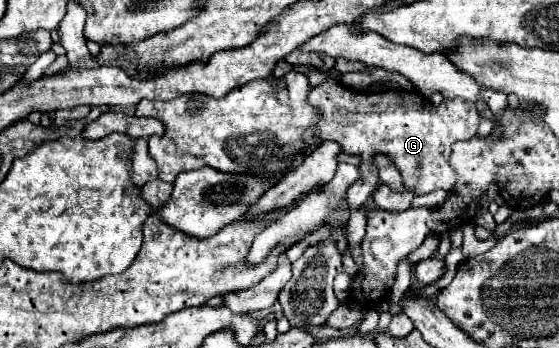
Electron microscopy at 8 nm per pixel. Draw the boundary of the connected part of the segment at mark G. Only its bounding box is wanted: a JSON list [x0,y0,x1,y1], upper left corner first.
[304,79,480,265]

